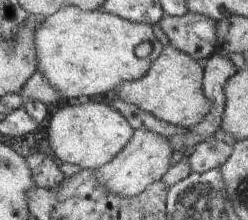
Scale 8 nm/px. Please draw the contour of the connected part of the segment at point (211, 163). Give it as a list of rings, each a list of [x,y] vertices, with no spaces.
[[[217,135],[198,143],[188,156],[190,173],[202,173],[220,167],[230,156],[231,147],[224,144]]]

